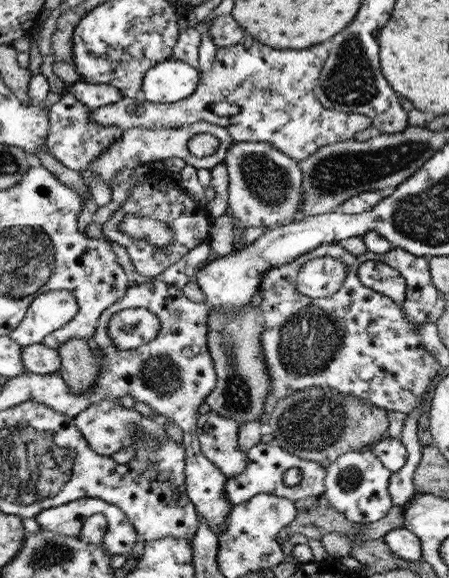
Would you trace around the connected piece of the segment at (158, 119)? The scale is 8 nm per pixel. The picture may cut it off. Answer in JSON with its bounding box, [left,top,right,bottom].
[92,37,372,160]

